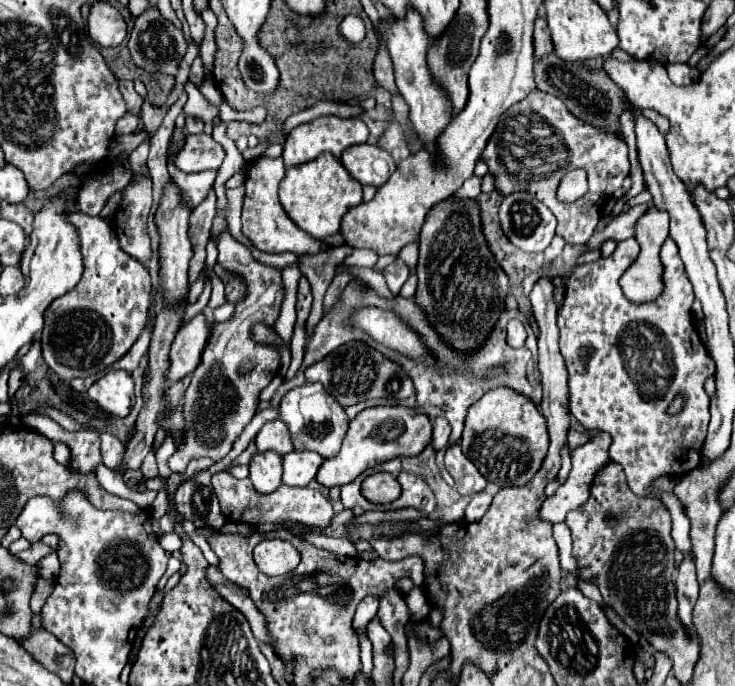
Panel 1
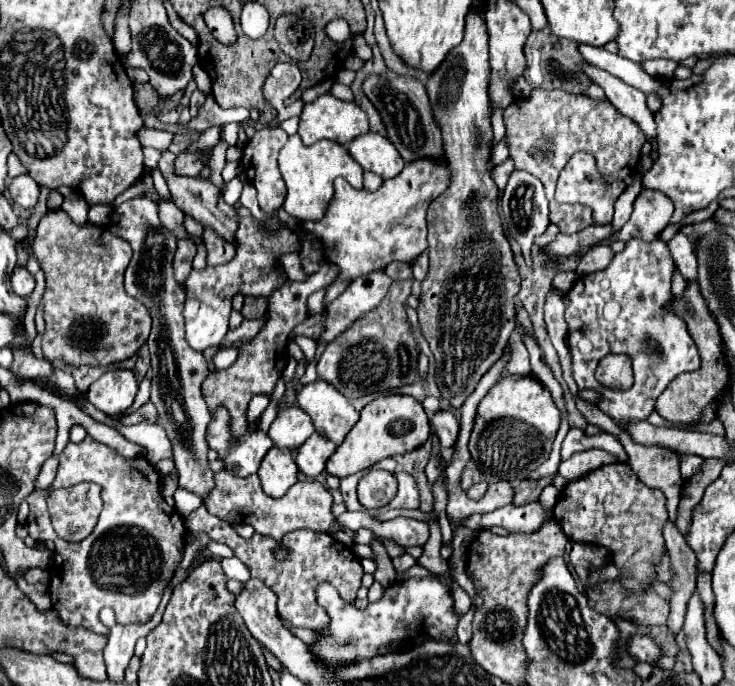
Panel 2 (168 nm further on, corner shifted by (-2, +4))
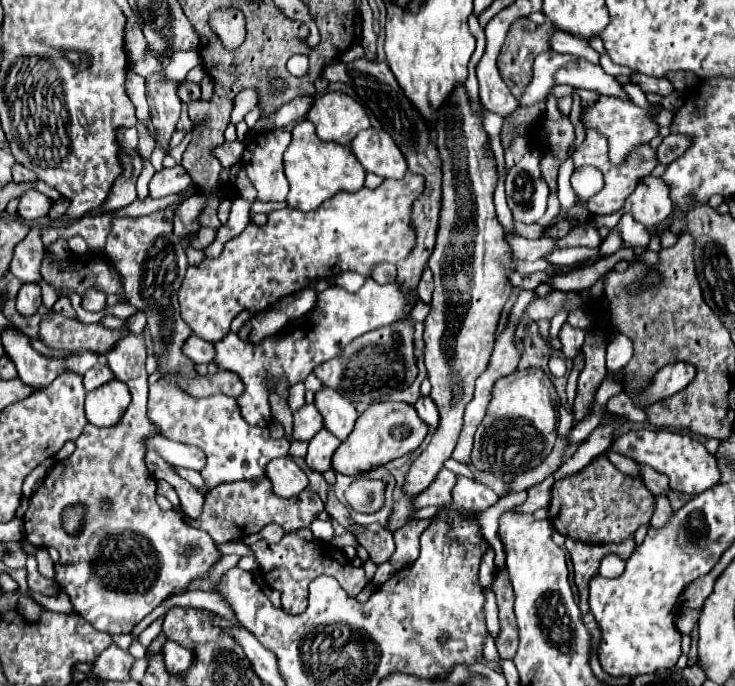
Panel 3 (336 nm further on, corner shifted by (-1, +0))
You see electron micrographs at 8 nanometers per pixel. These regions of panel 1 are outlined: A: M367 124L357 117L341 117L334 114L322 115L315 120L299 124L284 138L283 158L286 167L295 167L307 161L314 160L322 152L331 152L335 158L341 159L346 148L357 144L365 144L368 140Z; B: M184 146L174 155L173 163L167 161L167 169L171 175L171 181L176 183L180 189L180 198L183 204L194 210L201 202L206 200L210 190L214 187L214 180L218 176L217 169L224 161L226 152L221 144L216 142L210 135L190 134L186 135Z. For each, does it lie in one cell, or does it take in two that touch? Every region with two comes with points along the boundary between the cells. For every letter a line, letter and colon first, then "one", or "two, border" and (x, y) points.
A: one
B: two, border (172, 163), (184, 172), (216, 170)

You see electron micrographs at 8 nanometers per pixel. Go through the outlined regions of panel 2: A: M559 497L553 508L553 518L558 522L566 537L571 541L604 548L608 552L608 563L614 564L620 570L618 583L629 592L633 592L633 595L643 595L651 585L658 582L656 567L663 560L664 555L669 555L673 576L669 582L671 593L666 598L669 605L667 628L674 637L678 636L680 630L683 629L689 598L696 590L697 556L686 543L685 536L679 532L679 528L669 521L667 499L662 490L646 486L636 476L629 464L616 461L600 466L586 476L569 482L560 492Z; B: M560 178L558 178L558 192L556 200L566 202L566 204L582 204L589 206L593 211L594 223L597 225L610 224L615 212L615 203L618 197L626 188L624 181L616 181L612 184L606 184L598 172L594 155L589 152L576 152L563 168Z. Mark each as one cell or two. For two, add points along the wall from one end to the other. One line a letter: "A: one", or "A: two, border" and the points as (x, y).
A: two, border (668, 520), (662, 528), (667, 554)
B: one

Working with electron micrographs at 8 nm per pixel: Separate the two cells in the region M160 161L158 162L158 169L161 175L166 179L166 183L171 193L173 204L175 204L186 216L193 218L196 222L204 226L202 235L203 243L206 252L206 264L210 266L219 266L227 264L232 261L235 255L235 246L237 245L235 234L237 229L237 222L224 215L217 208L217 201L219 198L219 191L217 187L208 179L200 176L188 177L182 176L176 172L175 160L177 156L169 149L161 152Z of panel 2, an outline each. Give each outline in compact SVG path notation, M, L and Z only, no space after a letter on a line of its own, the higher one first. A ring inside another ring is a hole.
M169 149L161 152L160 161L158 162L158 169L160 169L161 175L166 179L166 183L171 193L173 204L175 204L186 216L193 218L196 222L200 223L204 228L212 228L218 236L222 236L228 244L236 246L235 239L237 222L224 215L217 208L217 201L219 198L219 191L217 187L208 179L201 178L200 176L188 177L182 176L176 172L175 160L177 156L173 154Z
M204 228L202 235L206 252L206 264L210 266L219 266L232 261L235 255L235 246L228 244L222 236L218 236L212 228Z

